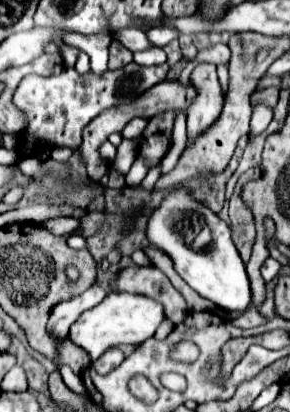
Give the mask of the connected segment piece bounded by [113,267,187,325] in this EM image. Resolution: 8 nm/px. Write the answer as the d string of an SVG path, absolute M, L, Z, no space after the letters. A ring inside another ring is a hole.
M141 267L135 271L119 269L113 279L113 291L127 291L155 299L165 307L165 317L173 325L181 323L187 315L185 299L169 283L169 279L155 267Z

